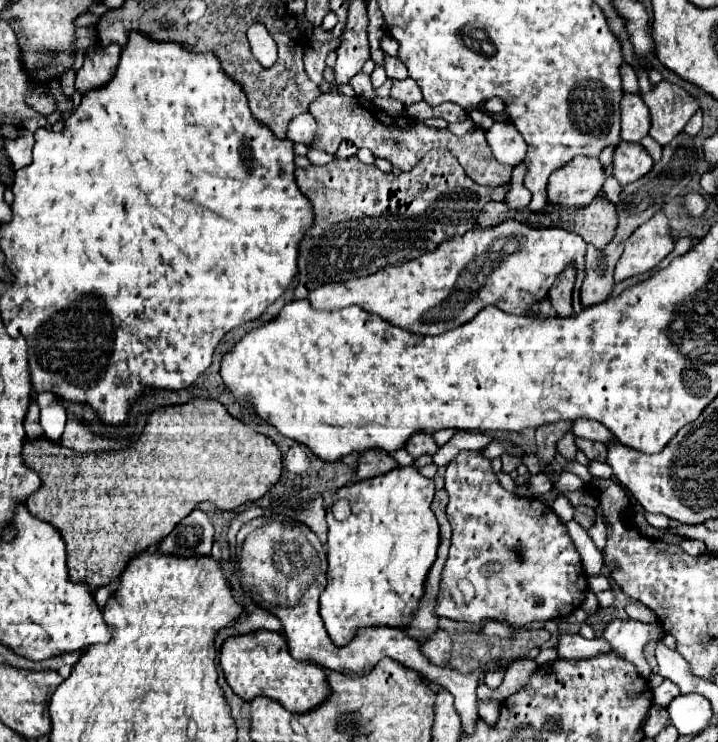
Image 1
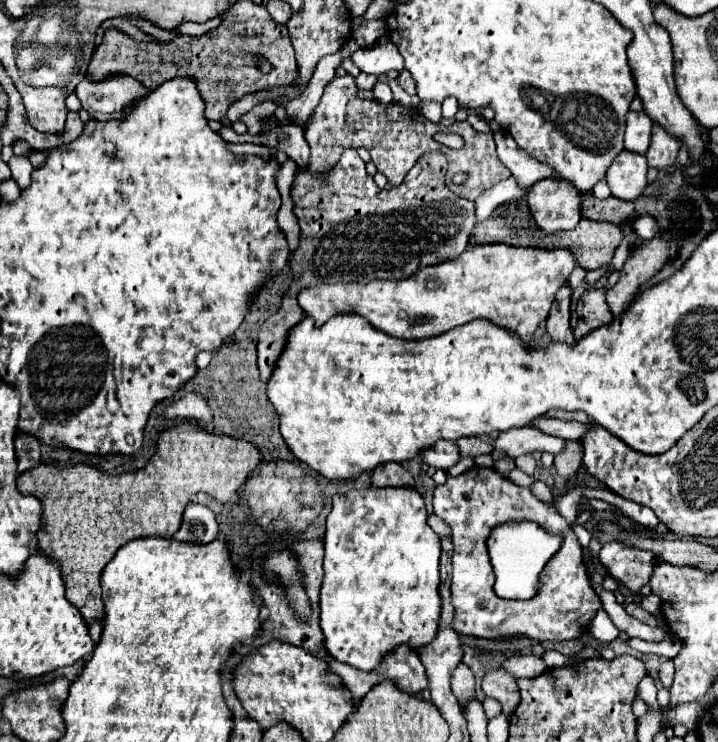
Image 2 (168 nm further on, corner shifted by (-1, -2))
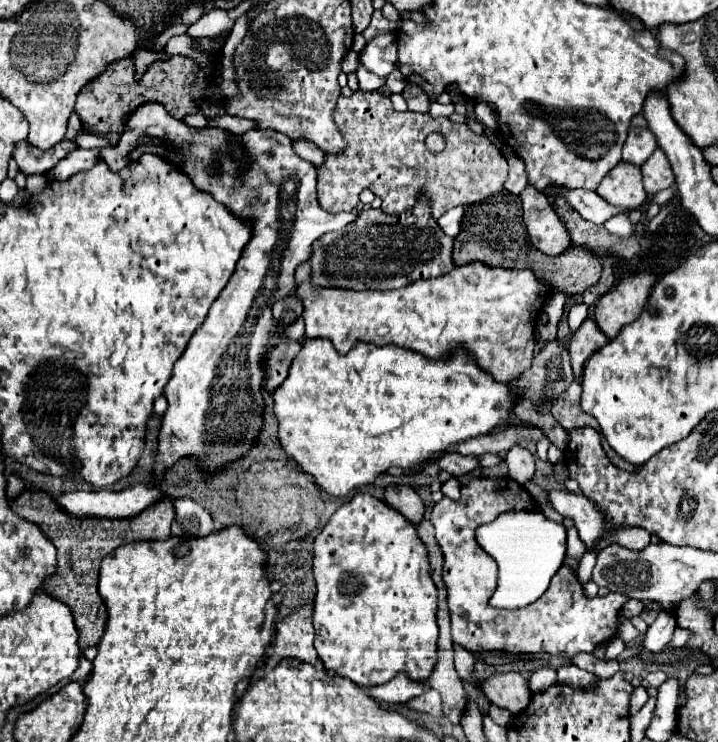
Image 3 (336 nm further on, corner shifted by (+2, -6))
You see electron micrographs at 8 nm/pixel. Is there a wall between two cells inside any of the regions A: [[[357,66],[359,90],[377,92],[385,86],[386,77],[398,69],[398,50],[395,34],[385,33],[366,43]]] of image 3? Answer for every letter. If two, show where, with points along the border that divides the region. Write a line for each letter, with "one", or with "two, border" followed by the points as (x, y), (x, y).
A: two, border (360, 63), (371, 72), (384, 78)

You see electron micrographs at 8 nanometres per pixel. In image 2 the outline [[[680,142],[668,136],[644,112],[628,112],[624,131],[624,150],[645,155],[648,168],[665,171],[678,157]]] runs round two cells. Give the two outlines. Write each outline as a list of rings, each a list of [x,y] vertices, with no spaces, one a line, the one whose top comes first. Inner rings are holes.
[[[628,112],[624,131],[624,150],[635,154],[647,152],[651,144],[653,121],[644,112]]]
[[[659,125],[652,127],[651,144],[644,153],[648,168],[665,171],[672,168],[678,157],[680,142],[675,136],[668,136]]]

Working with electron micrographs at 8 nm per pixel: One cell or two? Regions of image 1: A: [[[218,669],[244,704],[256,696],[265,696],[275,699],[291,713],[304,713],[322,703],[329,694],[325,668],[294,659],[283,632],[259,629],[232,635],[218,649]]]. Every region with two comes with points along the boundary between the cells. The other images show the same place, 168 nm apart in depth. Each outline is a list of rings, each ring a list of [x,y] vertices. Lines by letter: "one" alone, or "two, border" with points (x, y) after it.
A: one

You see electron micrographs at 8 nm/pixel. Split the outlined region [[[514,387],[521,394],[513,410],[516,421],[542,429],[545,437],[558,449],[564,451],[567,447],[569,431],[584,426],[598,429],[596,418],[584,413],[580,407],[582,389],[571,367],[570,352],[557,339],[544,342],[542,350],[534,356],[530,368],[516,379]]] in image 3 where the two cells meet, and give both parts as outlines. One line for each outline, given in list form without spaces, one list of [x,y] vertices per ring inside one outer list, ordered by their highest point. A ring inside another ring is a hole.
[[[552,339],[544,342],[540,353],[534,356],[530,368],[524,371],[514,383],[514,387],[518,388],[519,394],[521,394],[520,401],[513,410],[516,421],[542,429],[550,443],[563,451],[569,441],[569,431],[557,423],[557,420],[551,415],[551,407],[554,400],[568,389],[574,380],[576,378],[571,367],[570,352],[568,352],[567,346],[562,345],[557,339]]]
[[[576,379],[552,404],[551,415],[566,431],[572,431],[584,426],[598,429],[599,423],[596,418],[584,413],[580,407],[581,393],[580,382]]]

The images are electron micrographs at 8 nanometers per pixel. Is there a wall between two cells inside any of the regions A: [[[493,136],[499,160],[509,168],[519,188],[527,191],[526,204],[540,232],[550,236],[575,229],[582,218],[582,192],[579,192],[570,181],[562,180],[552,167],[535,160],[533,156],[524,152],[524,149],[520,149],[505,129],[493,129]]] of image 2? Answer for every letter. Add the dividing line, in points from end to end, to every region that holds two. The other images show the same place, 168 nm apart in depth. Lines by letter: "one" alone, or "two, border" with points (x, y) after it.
A: two, border (561, 180), (551, 177), (542, 178), (527, 191)

